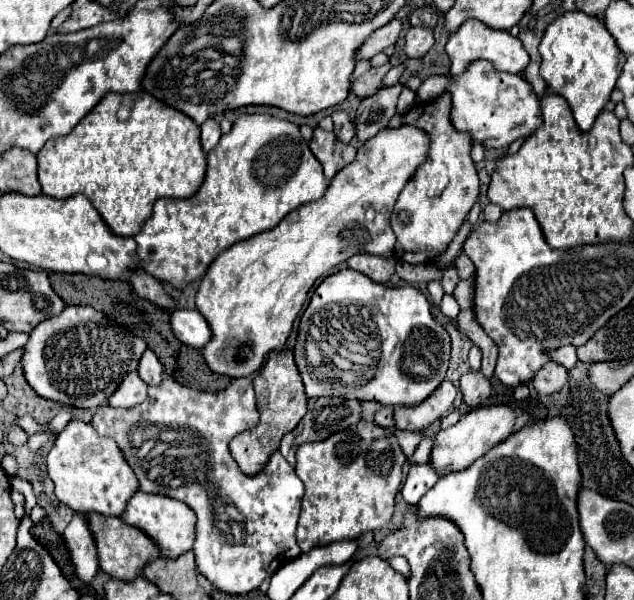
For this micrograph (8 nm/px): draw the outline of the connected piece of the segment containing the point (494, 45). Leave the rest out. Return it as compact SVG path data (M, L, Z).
M466 21L452 37L448 37L448 43L446 43L446 53L450 57L450 73L458 77L458 73L464 73L464 69L472 63L472 61L478 61L478 59L486 59L494 65L496 71L504 71L504 73L522 73L526 67L528 67L528 53L524 49L524 45L512 37L508 31L496 31L496 29L490 29L486 27L484 23L480 21Z

